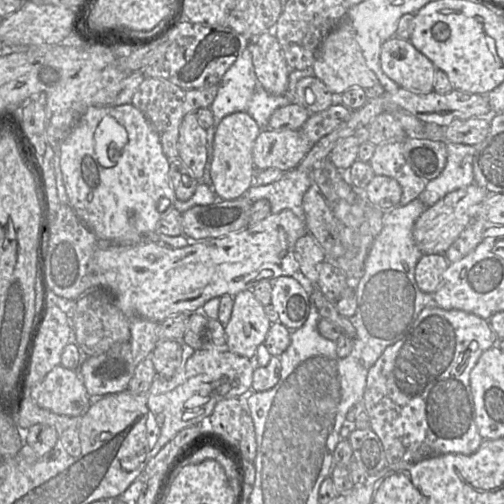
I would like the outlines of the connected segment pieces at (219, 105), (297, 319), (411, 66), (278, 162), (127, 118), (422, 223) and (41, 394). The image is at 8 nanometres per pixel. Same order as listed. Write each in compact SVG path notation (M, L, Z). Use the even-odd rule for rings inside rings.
M247 47L222 76L218 83L217 95L209 107L214 121L213 125L207 129L207 163L204 176L200 181L212 188L214 186L209 169L216 128L225 116L235 112L246 112L257 85L252 56Z
M280 276L271 281L271 304L279 315L279 321L291 331L302 327L311 307L304 287L292 276Z
M393 37L381 48L381 68L400 88L416 94L434 92L436 67L409 40Z
M261 130L253 147L256 170L277 168L283 172L294 169L313 144L299 130Z
M131 103L123 104L120 106L105 105L105 106L91 106L80 117L74 128L64 139L60 146L60 168L63 177L63 183L68 196L68 203L74 210L80 220L97 236L101 243L117 243L126 245L137 245L145 243L142 238L146 237L142 234L154 234L156 232L157 224L161 218L161 214L157 210L157 203L161 198L167 198L170 201L170 207L173 207L176 201L176 195L173 187L171 186L171 180L169 175L169 160L165 156L160 137L152 124L144 116L144 114L138 110ZM128 211L134 211L132 217L129 218Z
M473 183L448 193L434 205L427 207L413 226L415 245L423 255L445 254L464 229L477 218L477 207L490 194Z
M61 365L54 367L38 384L33 386L29 390L29 396L39 407L69 417L85 414L94 400L88 394L79 372Z

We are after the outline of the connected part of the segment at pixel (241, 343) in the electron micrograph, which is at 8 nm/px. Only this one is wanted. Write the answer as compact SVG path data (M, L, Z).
M243 290L233 298L231 317L225 326L225 348L237 355L254 359L272 323L252 290Z

